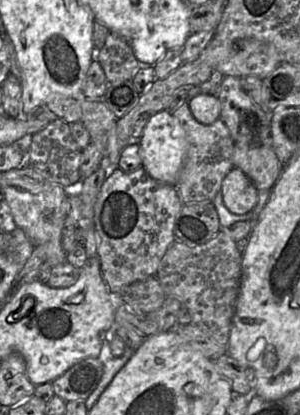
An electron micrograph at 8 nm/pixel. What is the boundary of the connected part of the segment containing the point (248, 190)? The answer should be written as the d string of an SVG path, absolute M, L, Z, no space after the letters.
M236 167L225 176L220 193L227 209L235 215L244 215L257 205L256 186Z

